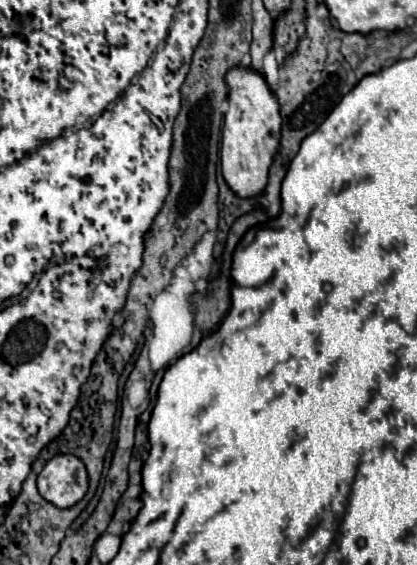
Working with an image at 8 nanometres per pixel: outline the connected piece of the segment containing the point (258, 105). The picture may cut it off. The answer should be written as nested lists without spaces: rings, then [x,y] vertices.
[[[250,68],[230,70],[226,74],[226,82],[230,88],[230,108],[224,116],[222,128],[222,176],[238,198],[254,198],[264,194],[268,184],[268,168],[272,166],[278,152],[282,126],[280,108],[266,80],[256,72],[250,72]]]

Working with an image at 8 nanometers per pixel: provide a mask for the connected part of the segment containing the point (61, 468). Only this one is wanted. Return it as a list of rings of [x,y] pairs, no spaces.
[[[58,454],[46,462],[38,476],[38,490],[56,508],[72,508],[88,492],[88,472],[72,454]]]

